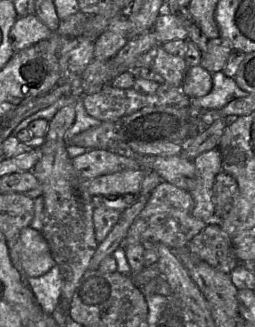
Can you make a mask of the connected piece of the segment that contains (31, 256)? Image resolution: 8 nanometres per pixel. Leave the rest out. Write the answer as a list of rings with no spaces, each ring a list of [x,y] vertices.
[[[28,226],[18,237],[18,256],[21,273],[26,277],[39,277],[47,273],[56,262],[42,233]]]

